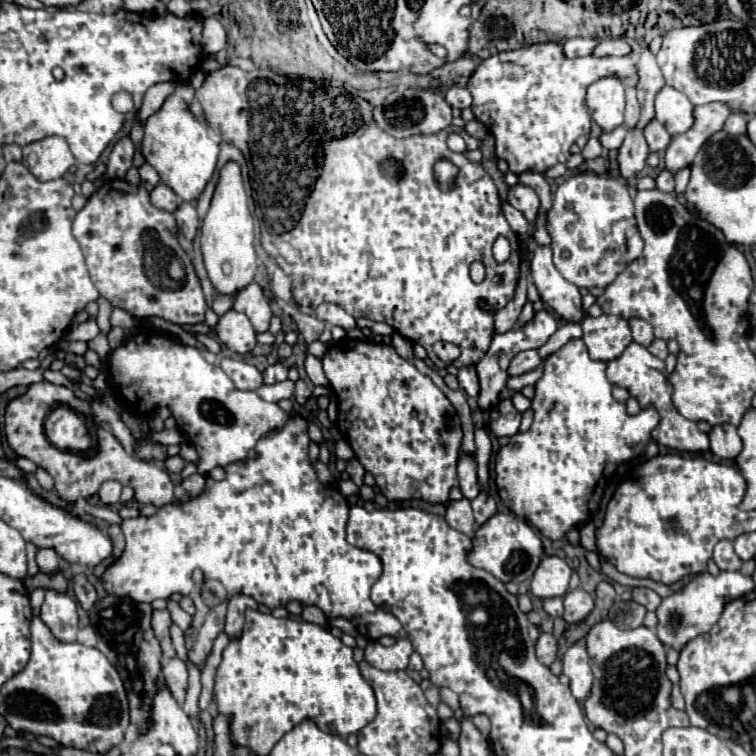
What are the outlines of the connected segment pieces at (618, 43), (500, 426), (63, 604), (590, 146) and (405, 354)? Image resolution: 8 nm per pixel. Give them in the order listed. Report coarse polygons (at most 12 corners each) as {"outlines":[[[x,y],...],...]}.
{"outlines":[[[601,40],[593,56],[625,56],[631,52],[625,40]],[[511,398],[489,410],[489,432],[513,436],[519,432],[521,414]],[[49,590],[41,620],[59,642],[75,642],[77,604]],[[589,138],[581,156],[585,160],[601,156],[601,142]],[[395,332],[393,348],[401,358],[413,362],[411,342]]]}

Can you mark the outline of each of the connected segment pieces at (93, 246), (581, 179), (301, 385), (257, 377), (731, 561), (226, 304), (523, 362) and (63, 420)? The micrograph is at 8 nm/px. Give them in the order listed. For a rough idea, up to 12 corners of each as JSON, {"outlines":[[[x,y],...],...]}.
{"outlines":[[[107,180],[73,220],[99,294],[179,326],[207,302],[171,212]],[[593,172],[553,194],[553,260],[605,288],[643,240],[627,186]],[[299,378],[295,382],[295,400],[305,404],[311,396],[311,386]],[[233,358],[221,368],[239,390],[257,390],[261,372]],[[733,540],[717,542],[713,560],[719,570],[739,570]],[[217,293],[212,308],[222,316],[232,308],[232,297]],[[525,350],[511,360],[507,374],[519,376],[541,364],[537,350]],[[67,406],[47,416],[45,434],[61,450],[89,452],[85,418]]]}

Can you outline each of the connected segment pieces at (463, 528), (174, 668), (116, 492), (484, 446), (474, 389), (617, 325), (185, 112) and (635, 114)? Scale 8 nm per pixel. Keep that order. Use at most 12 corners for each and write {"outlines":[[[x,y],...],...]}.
{"outlines":[[[467,498],[447,504],[451,528],[473,536],[475,518]],[[179,658],[163,662],[163,682],[183,704],[187,666]],[[115,480],[103,482],[99,498],[111,506],[119,502],[121,484]],[[485,430],[475,432],[477,474],[487,490],[491,440]],[[475,366],[459,368],[457,378],[469,396],[479,394]],[[585,316],[591,360],[619,358],[633,342],[625,318]],[[179,82],[147,118],[143,158],[185,202],[215,172],[219,144]],[[627,88],[625,128],[639,122],[639,102],[635,88]]]}

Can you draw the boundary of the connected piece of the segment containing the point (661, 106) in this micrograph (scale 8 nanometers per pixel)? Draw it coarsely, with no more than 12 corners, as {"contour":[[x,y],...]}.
{"contour":[[665,84],[655,96],[655,118],[671,136],[689,130],[693,104]]}

